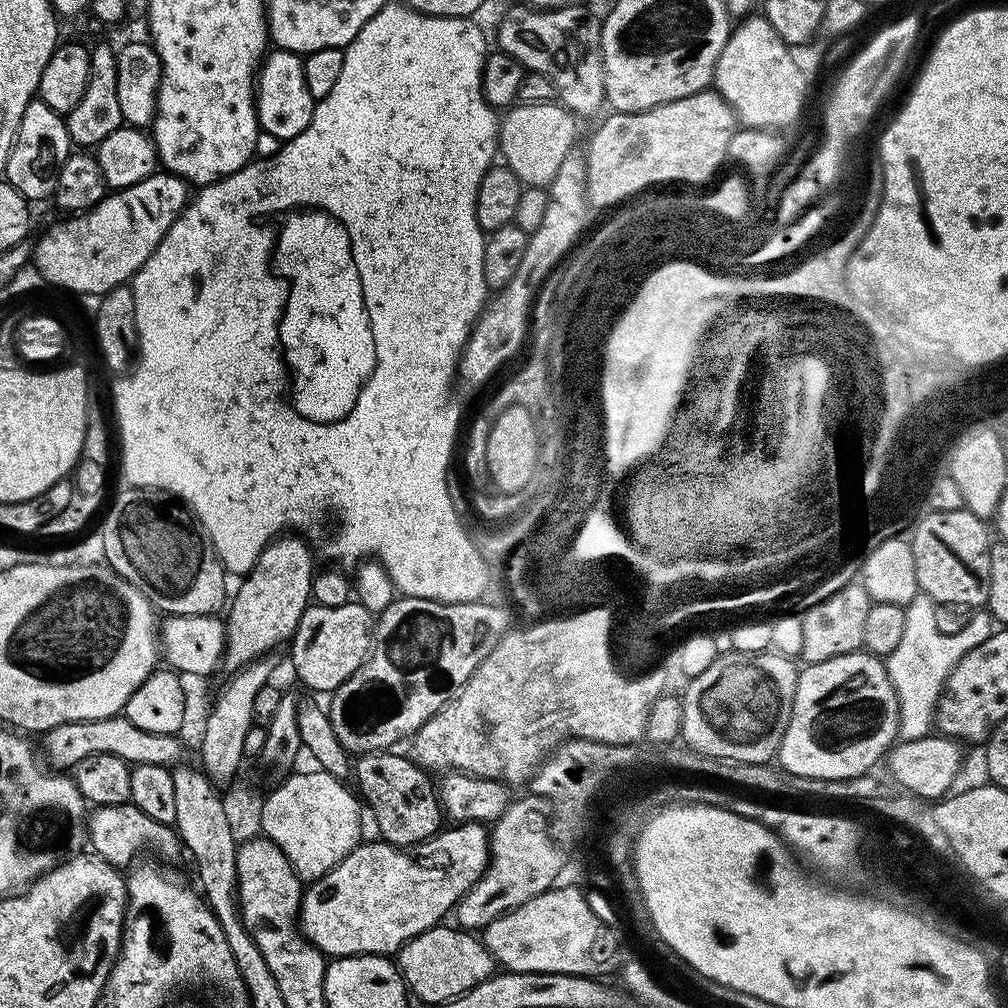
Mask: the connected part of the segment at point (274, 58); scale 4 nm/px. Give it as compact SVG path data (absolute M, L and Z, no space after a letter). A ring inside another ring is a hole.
M272 50L265 55L254 85L256 94L256 121L261 132L269 132L282 141L293 140L309 128L315 100L307 89L303 59L299 53Z

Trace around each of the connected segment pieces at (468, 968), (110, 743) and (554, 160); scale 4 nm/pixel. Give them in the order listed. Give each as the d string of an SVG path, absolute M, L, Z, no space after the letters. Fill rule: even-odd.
M435 925L407 940L396 954L396 963L407 989L415 999L417 997L428 1004L443 1005L469 992L474 986L488 980L496 970L495 960L477 935L446 925Z
M123 714L118 716L111 716L110 718L98 718L97 720L83 720L82 722L66 722L62 726L54 726L49 732L43 733L42 740L44 740L44 752L42 748L42 756L45 761L53 769L56 770L71 770L75 764L82 762L82 758L90 758L90 754L118 754L118 758L122 758L130 766L138 764L163 764L165 766L172 766L177 763L181 758L179 739L176 736L167 736L166 734L150 734L146 730L138 730L138 726L134 726L134 722L130 722Z
M517 103L503 113L498 124L498 152L503 163L525 186L547 186L551 184L562 158L573 151L576 140L577 117L559 103Z

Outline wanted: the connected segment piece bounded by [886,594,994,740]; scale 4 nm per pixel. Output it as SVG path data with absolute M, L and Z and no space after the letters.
M918 594L906 605L906 630L902 633L902 642L894 646L894 650L886 658L886 667L890 674L890 682L898 694L898 710L900 711L900 740L917 740L929 735L934 728L936 703L940 700L940 692L948 680L948 675L954 670L957 662L966 655L974 646L986 642L986 638L994 631L994 620L987 611L976 610L972 616L957 632L943 632L940 624L936 621L937 605L932 603L930 597Z

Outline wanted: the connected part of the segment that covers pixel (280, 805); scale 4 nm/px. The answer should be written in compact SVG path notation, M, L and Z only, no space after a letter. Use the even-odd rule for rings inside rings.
M311 771L284 778L289 780L282 781L268 797L263 797L261 806L261 833L286 854L290 866L294 866L304 882L313 882L334 870L362 840L361 801L357 793L350 792L345 781L329 772Z

